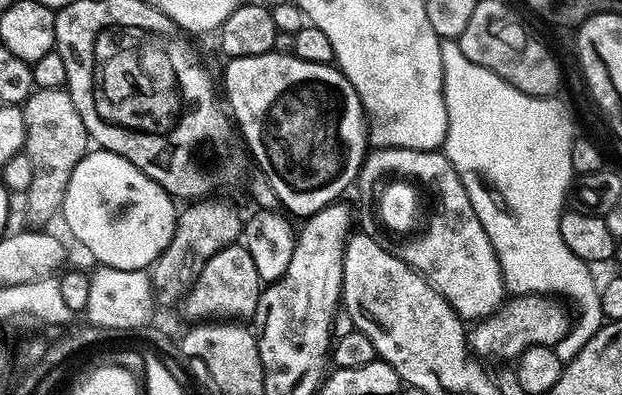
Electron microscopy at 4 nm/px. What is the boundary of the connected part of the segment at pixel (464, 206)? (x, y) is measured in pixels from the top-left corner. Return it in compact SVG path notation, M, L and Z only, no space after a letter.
M400 147L368 150L357 180L360 193L367 195L371 191L372 194L379 186L383 171L411 171L411 175L427 179L427 183L431 183L431 191L435 191L435 195L439 195L439 203L443 203L443 207L439 207L439 219L435 219L435 227L427 231L427 239L400 242L397 247L399 258L419 272L438 295L445 297L460 319L478 321L498 311L505 299L501 265L473 209L473 201L469 201L469 193L465 193L465 185L446 154L442 150L418 151Z

